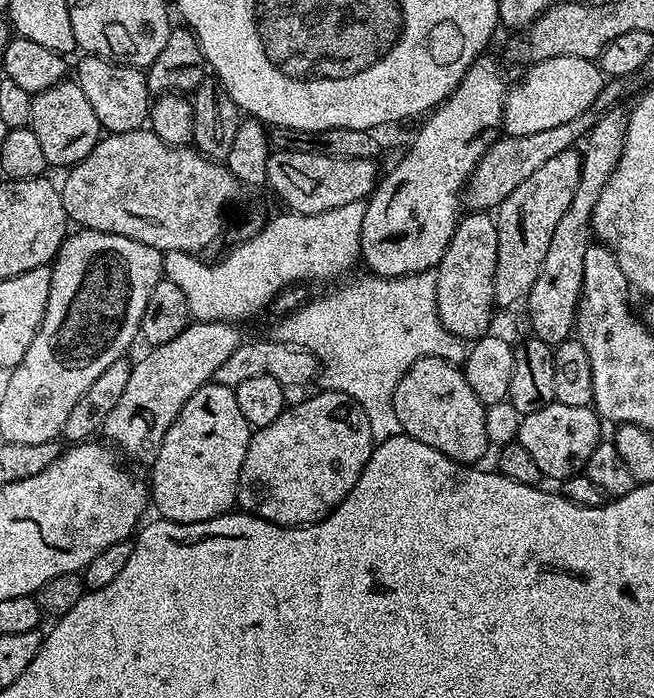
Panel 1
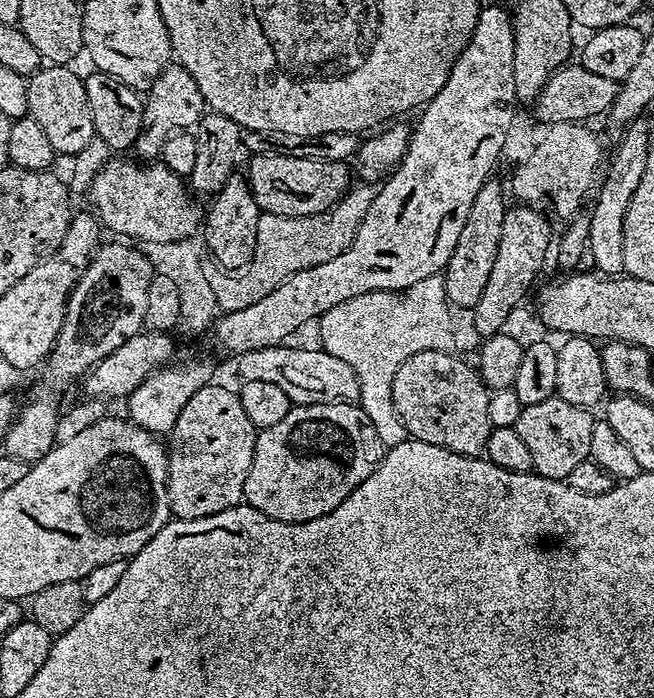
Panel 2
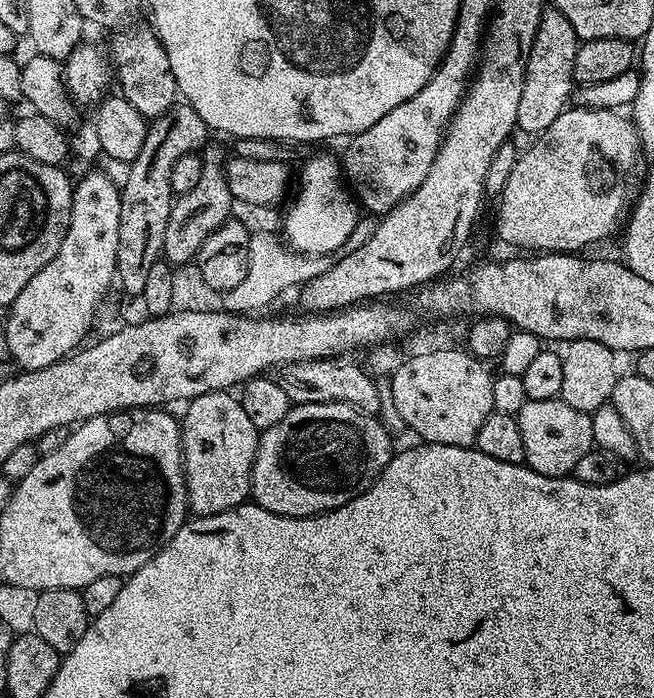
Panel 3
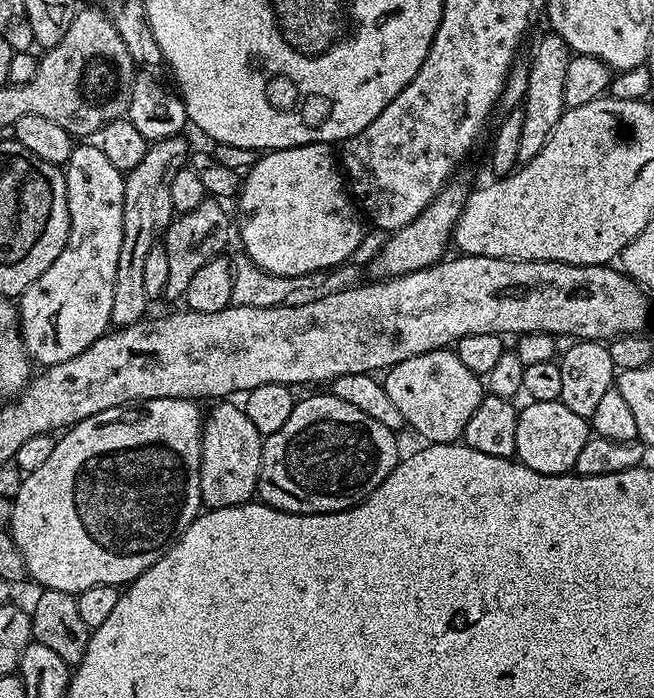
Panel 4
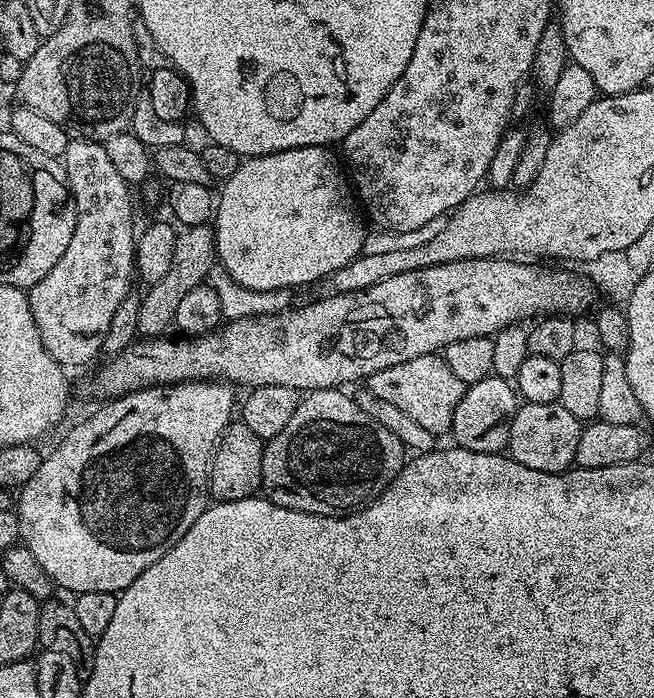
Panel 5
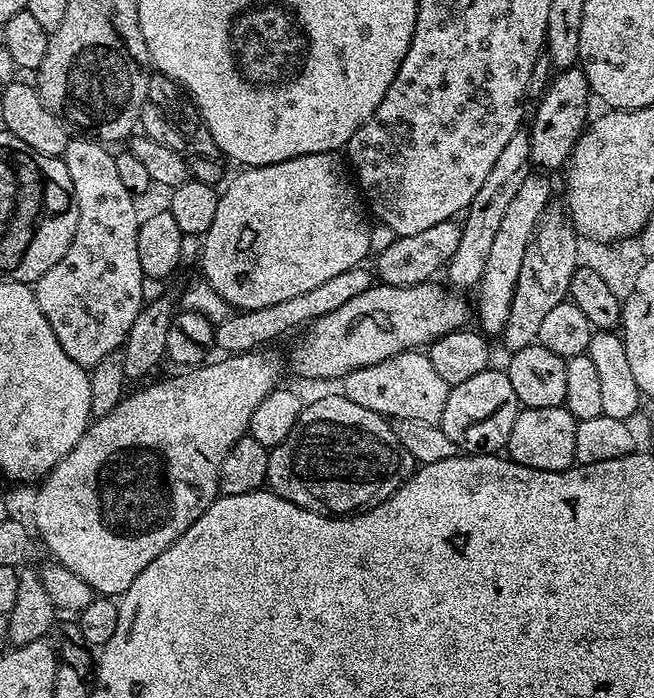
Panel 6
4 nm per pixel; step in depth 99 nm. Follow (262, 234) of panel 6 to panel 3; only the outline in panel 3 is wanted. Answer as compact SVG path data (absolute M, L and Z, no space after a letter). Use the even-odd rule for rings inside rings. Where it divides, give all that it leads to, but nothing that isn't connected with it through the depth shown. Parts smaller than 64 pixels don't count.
M312 156L300 172L296 201L284 212L283 239L305 257L328 256L345 247L362 215L362 209L342 179L342 164L332 156ZM345 188L345 189L344 189ZM340 248L340 249L339 249Z

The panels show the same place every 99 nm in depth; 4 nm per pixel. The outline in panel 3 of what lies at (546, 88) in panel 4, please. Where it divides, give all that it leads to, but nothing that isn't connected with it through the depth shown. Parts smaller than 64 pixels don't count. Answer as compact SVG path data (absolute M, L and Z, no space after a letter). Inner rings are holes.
M545 7L540 16L538 34L534 38L534 46L530 50L530 58L526 62L526 78L522 86L522 99L518 101L517 129L522 133L545 132L569 107L574 96L574 54L578 41L574 34L574 26L566 22L566 18L556 8Z

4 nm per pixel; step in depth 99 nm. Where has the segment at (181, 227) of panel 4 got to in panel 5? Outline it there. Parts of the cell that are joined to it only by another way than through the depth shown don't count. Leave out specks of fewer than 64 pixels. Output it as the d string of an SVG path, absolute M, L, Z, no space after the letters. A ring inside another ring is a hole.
M199 224L193 228L177 231L174 242L174 259L170 262L170 271L162 277L162 282L151 285L148 293L143 293L138 310L138 333L144 338L160 338L169 327L173 327L178 306L182 298L194 286L205 283L217 267L216 234L208 224Z

